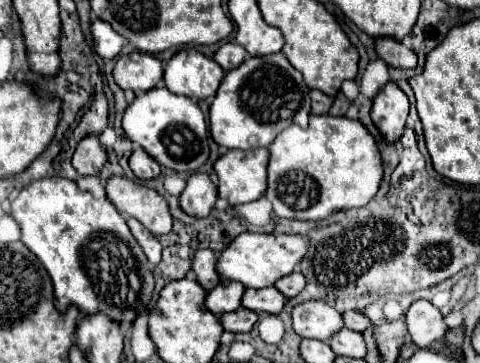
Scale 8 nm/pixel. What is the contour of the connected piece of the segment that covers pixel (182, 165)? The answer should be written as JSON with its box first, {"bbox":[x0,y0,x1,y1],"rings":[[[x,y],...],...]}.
{"bbox":[123,86,209,172],"rings":[[[165,86],[143,92],[125,110],[123,130],[129,140],[137,142],[161,166],[173,172],[197,172],[209,158],[207,124],[197,102],[187,96],[177,96]]]}

